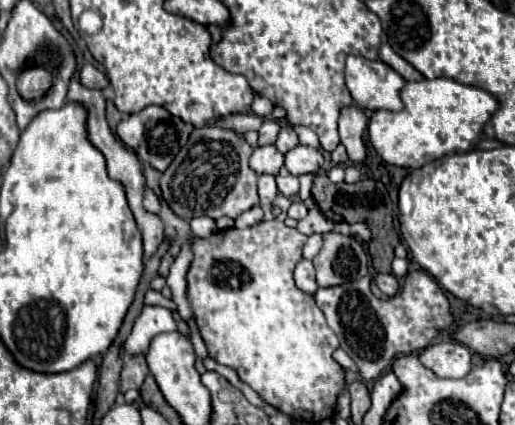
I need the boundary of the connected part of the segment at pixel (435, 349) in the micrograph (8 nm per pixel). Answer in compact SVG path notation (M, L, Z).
M446 340L424 348L420 352L420 362L442 378L464 378L472 368L472 354L468 346Z

